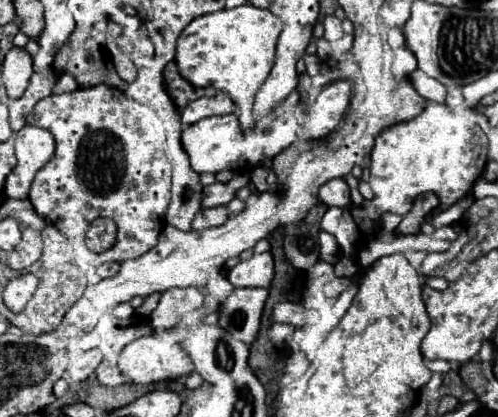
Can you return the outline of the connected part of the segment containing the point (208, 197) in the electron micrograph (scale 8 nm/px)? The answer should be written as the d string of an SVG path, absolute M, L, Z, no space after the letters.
M235 174L229 183L221 183L215 181L213 185L203 187L203 199L201 199L201 207L217 207L217 205L227 205L237 189L241 189L243 185L247 185L247 179L243 174Z

